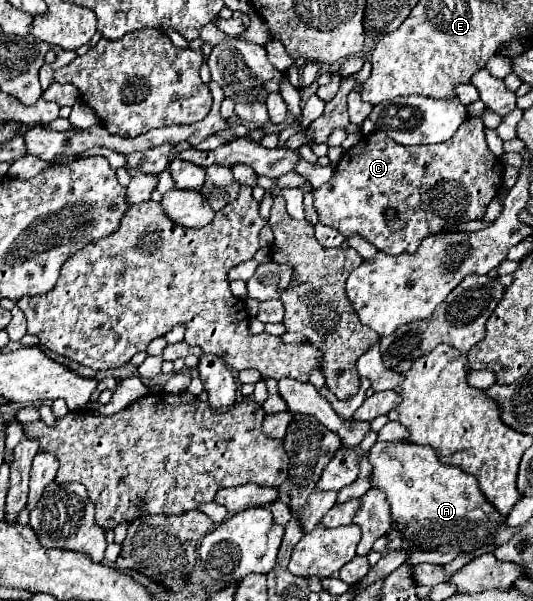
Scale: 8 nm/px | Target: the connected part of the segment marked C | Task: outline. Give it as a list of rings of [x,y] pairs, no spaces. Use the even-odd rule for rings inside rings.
[[[479,117],[467,119],[461,129],[443,143],[421,145],[421,147],[401,147],[385,135],[385,131],[375,131],[367,135],[361,143],[345,151],[343,159],[335,167],[333,177],[313,191],[315,211],[319,223],[337,229],[341,235],[361,235],[379,251],[387,255],[415,253],[425,235],[435,235],[447,231],[451,225],[481,221],[489,201],[499,193],[503,185],[503,163],[495,157],[485,141],[485,125]],[[393,209],[393,219],[387,219],[387,211]]]

